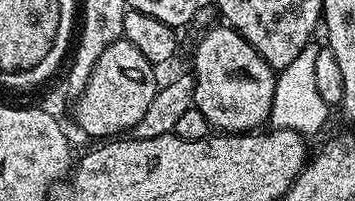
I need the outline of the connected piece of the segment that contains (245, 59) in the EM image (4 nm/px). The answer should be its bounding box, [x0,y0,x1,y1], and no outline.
[191,24,277,134]

